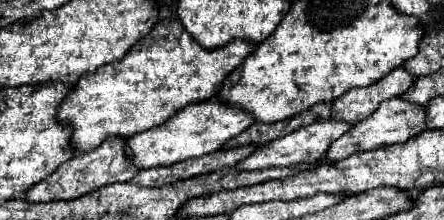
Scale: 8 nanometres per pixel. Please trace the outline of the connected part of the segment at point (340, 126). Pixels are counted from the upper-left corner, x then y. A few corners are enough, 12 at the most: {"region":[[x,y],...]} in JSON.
{"region":[[321,121],[257,147],[239,171],[317,163],[351,125]]}

